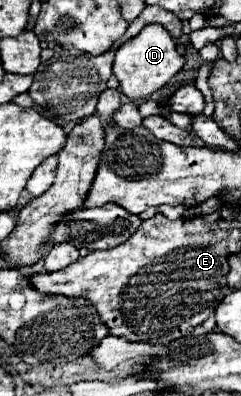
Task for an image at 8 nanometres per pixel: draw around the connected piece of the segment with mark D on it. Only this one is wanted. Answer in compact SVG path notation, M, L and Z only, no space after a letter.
M150 24L134 40L118 48L112 70L114 76L120 80L122 94L126 94L130 100L142 100L160 90L174 74L182 70L182 66L184 66L184 56L176 52L172 36L160 24Z

